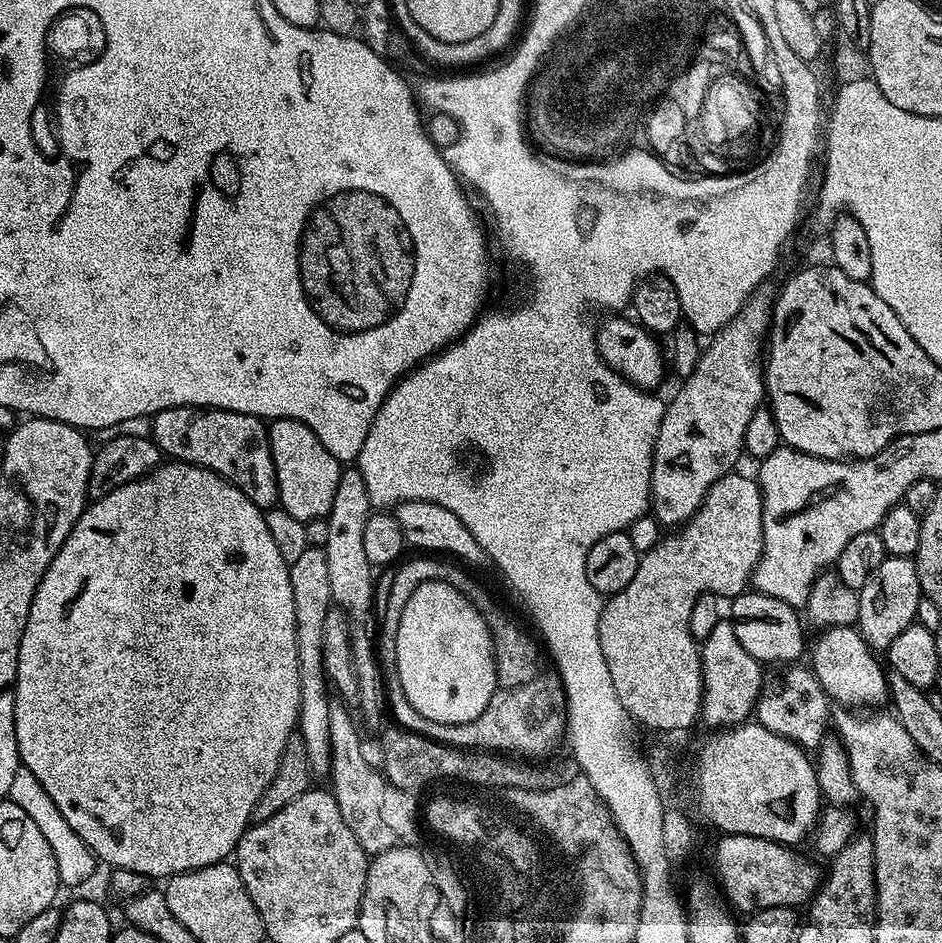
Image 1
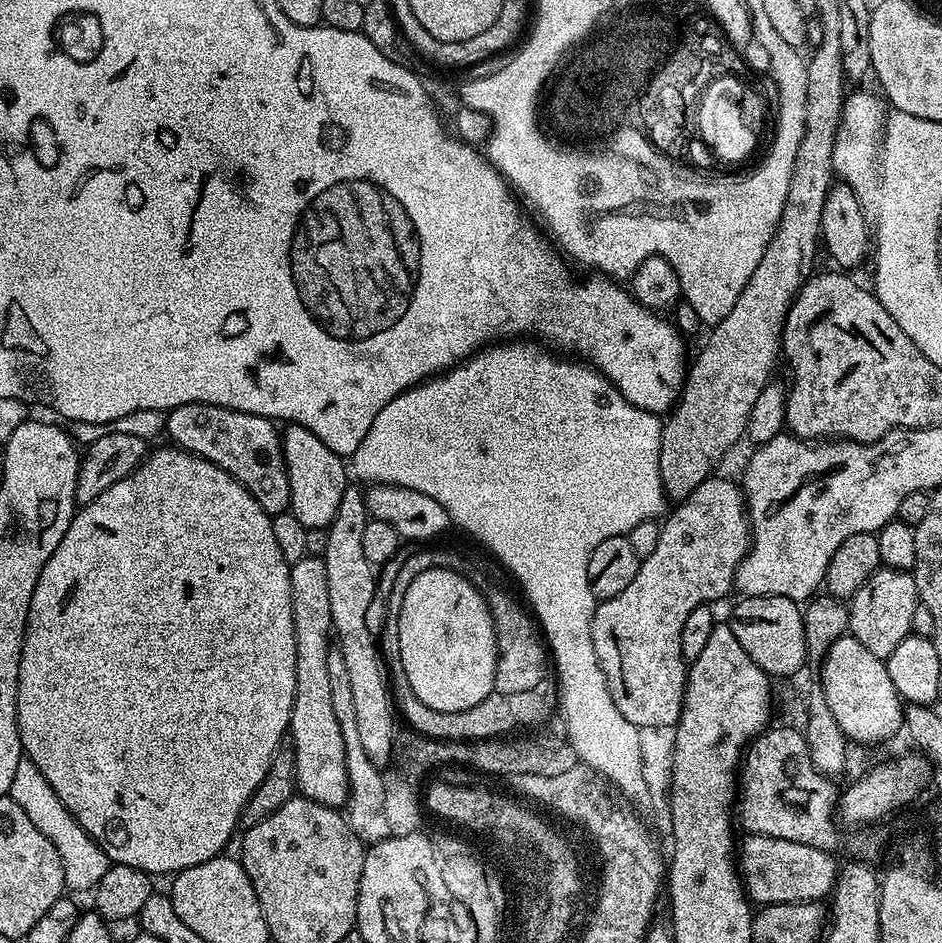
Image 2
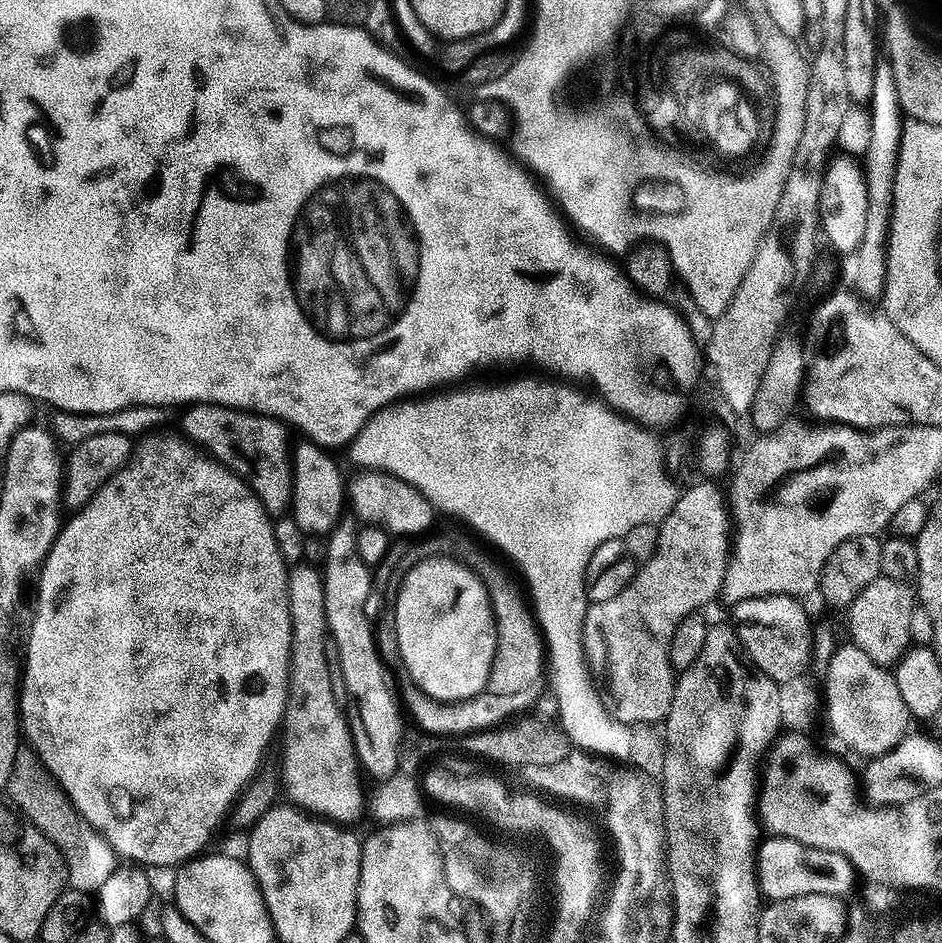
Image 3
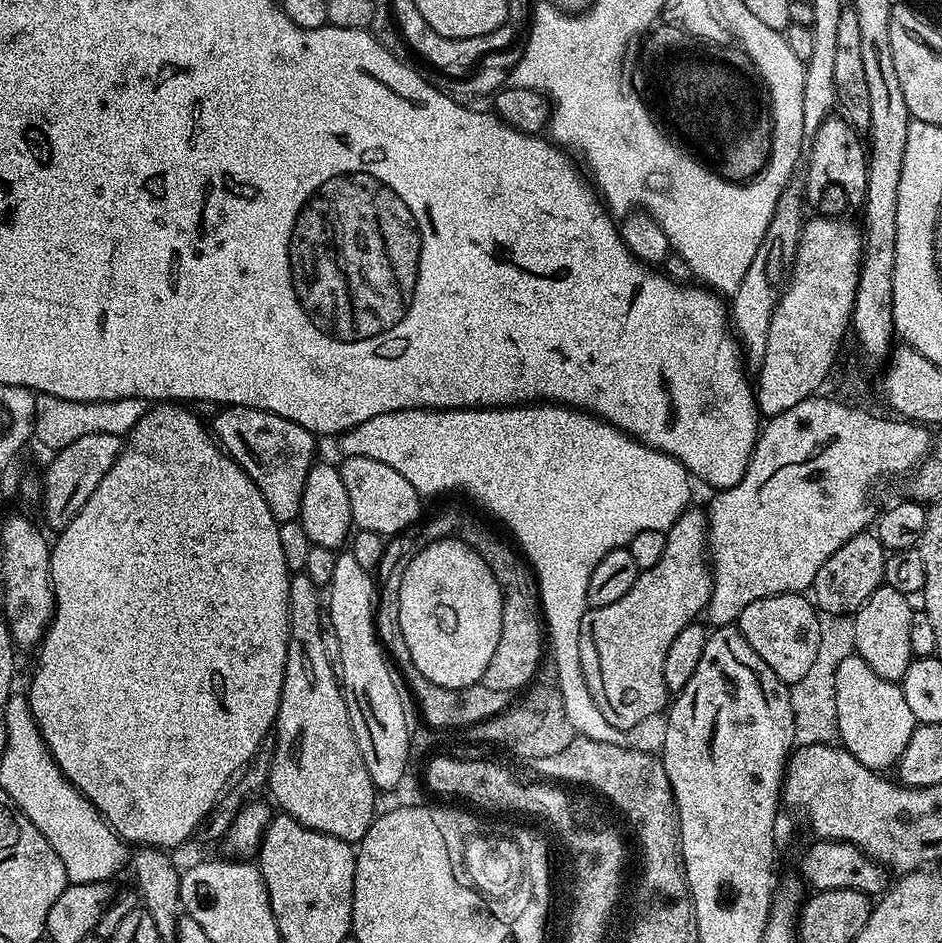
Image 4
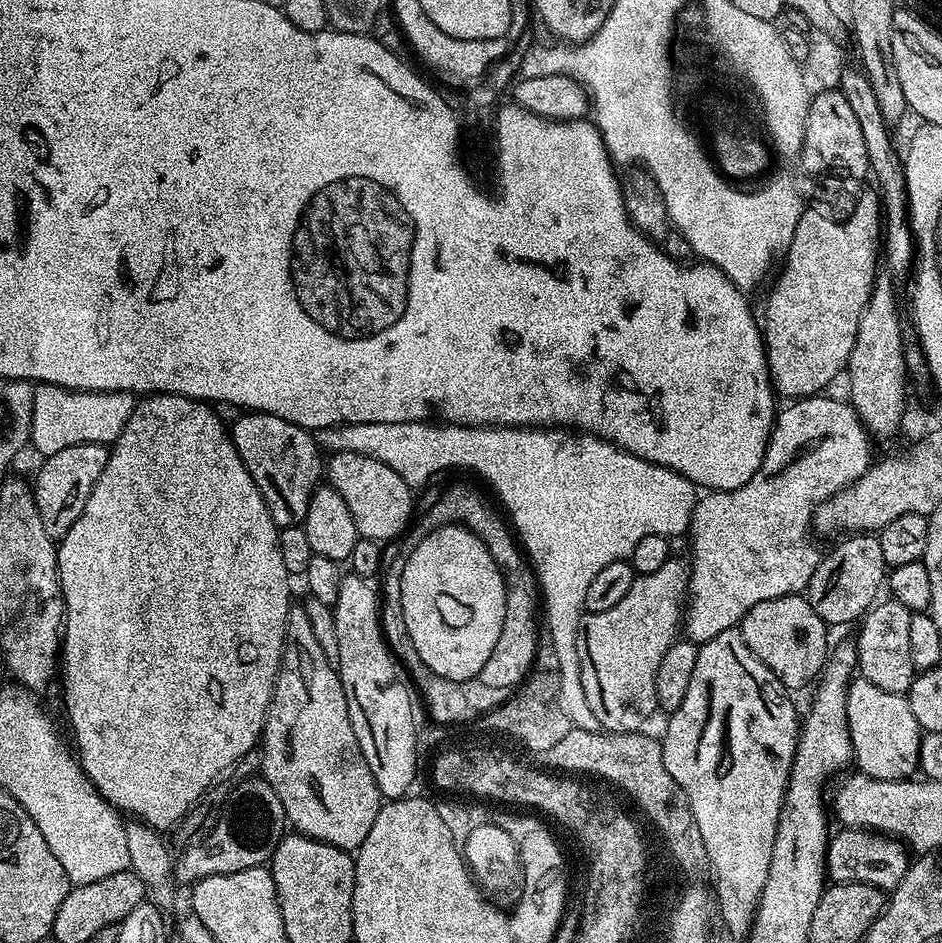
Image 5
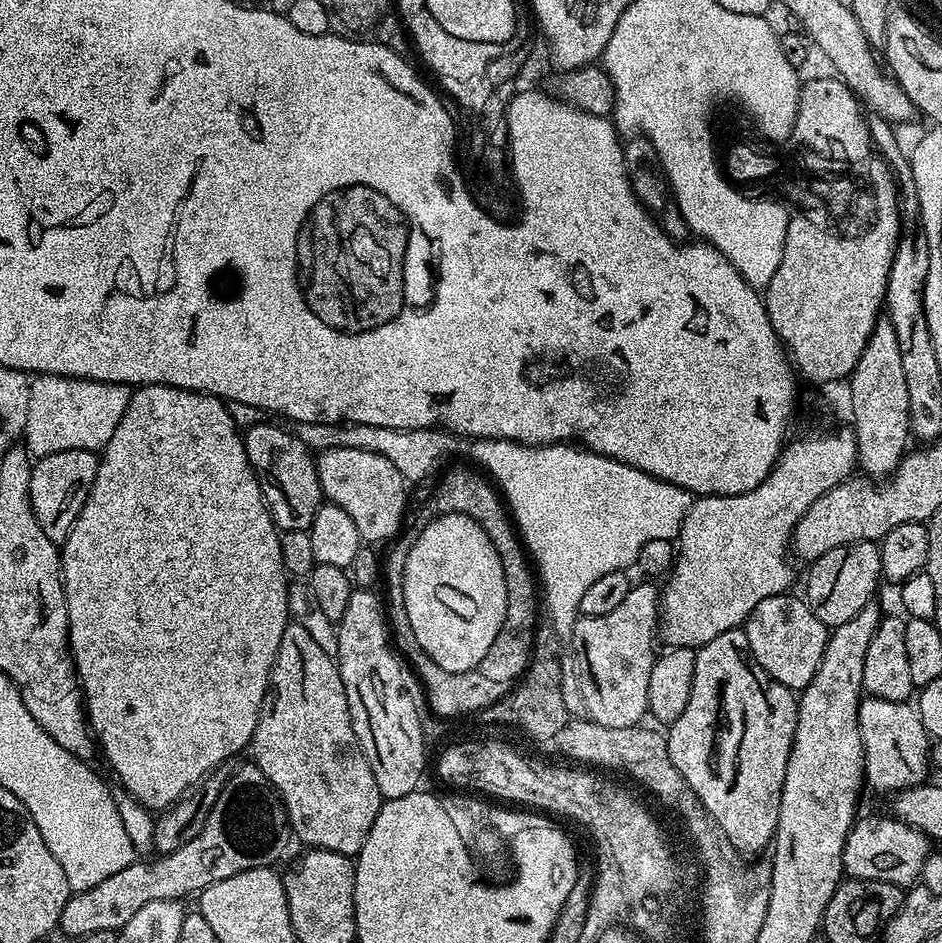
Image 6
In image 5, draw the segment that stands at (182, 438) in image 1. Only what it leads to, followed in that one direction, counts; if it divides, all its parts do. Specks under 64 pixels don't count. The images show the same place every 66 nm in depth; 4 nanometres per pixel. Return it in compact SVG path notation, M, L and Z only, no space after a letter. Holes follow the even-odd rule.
M248 410L237 416L230 424L230 435L270 510L270 518L279 529L303 525L314 490L322 484L322 449L315 435L274 414Z

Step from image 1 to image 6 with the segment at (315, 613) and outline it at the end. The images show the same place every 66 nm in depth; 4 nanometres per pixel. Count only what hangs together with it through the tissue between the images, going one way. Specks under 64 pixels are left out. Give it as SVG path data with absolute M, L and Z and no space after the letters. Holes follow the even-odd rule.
M289 622L282 630L282 642L278 646L278 654L272 667L272 677L268 679L268 693L264 695L264 705L260 711L258 726L252 735L250 752L256 755L254 757L256 767L260 768L262 774L266 774L266 778L276 787L276 792L284 803L284 809L288 812L288 822L295 839L297 836L298 839L305 840L309 849L321 848L322 850L337 852L343 856L355 857L362 850L362 846L370 834L370 826L374 826L374 818L378 818L382 797L378 790L378 782L374 778L368 760L354 734L354 726L346 702L346 690L342 686L339 667L333 656L326 654L326 650L322 650L322 646L314 643L314 638L307 632L306 626L298 626L295 622Z

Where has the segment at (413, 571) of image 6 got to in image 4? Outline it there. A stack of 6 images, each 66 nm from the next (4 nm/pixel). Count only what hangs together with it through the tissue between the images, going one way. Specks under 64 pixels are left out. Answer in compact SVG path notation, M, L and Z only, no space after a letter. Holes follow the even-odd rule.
M445 538L430 542L412 555L406 574L402 574L402 586L398 590L398 626L402 626L402 638L406 638L410 658L414 658L414 666L418 666L422 678L447 688L474 686L483 681L486 666L490 666L494 650L498 650L498 638L502 634L500 583L479 552L464 540Z

